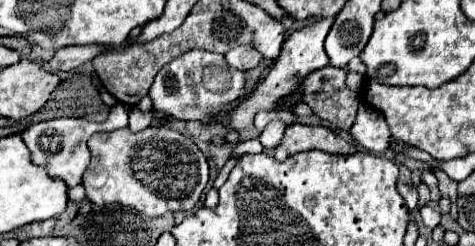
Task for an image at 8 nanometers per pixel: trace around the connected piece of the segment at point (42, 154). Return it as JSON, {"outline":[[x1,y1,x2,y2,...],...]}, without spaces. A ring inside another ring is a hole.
{"outline":[[115,104,110,109,107,120,103,124,89,122,85,118,57,118,57,120,47,120,29,126,21,136,27,148,33,154,33,160,45,168,49,176,63,178,67,186,77,186,81,184,81,176,89,166,89,152,87,152,87,140,95,132,110,132,127,126,127,108,123,104]]}

